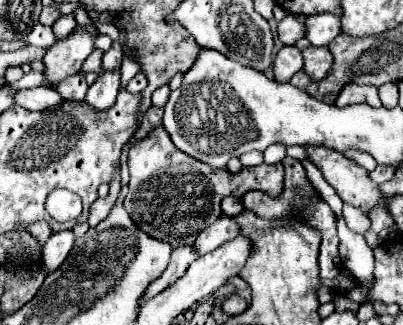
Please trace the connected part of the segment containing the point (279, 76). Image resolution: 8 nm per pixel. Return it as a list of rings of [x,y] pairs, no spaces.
[[[282,47],[274,59],[276,81],[288,81],[296,71],[302,69],[302,53],[298,47]]]

